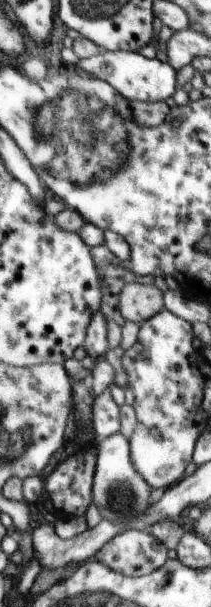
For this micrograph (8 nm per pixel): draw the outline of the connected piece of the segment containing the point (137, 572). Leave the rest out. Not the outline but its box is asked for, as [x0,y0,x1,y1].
[93,529,168,576]

